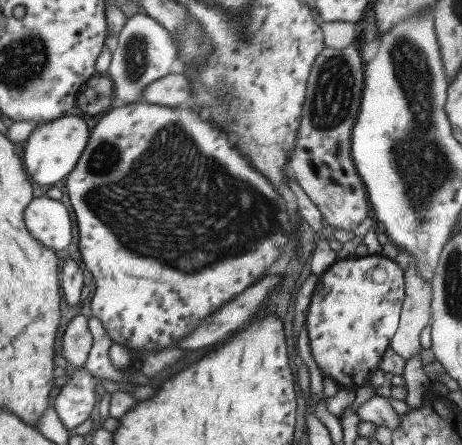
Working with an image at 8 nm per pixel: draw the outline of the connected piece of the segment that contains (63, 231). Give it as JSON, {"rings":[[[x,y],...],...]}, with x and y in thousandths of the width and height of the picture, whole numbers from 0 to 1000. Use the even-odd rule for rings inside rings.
{"rings":[[[87,440],[69,445],[50,474],[61,526],[91,553],[113,562],[139,560],[152,546],[152,488],[132,452]]]}

